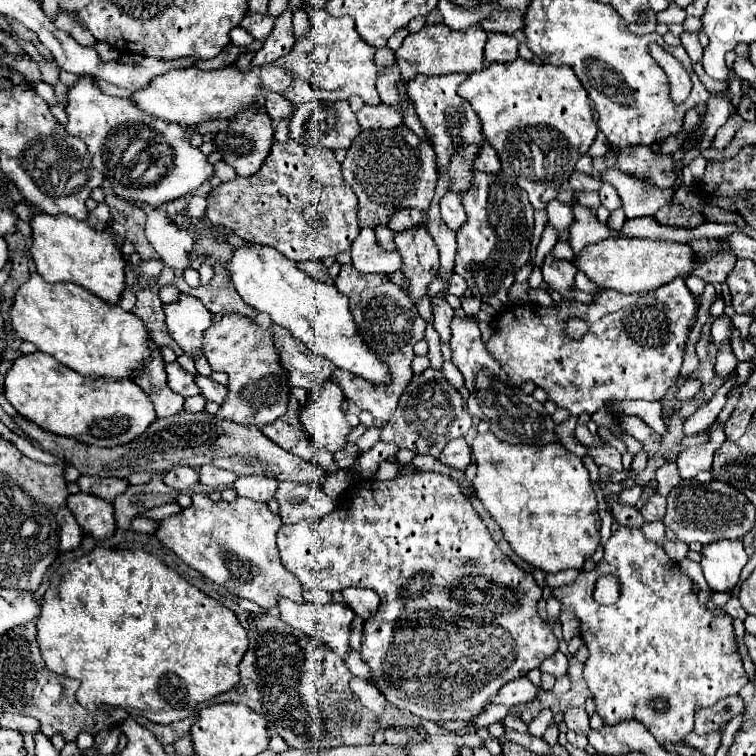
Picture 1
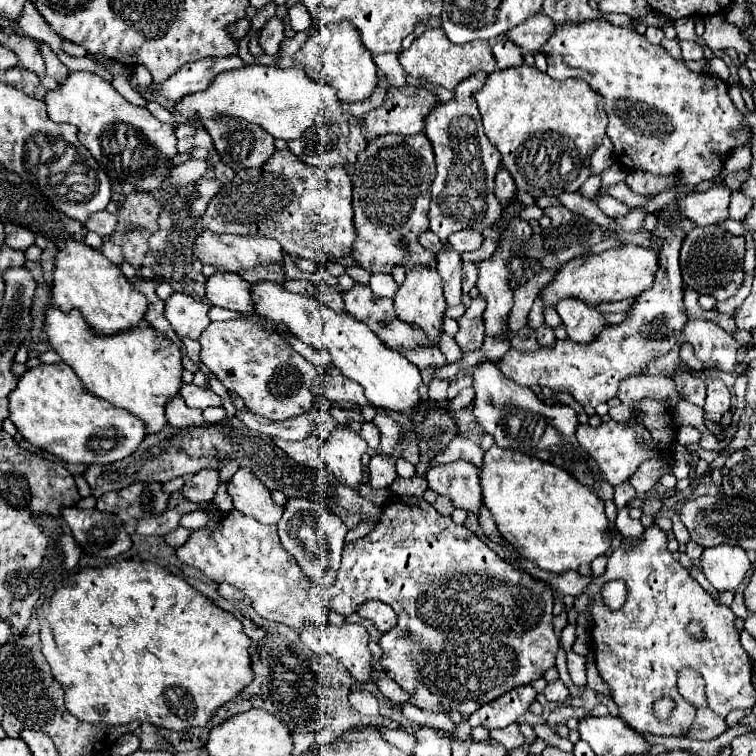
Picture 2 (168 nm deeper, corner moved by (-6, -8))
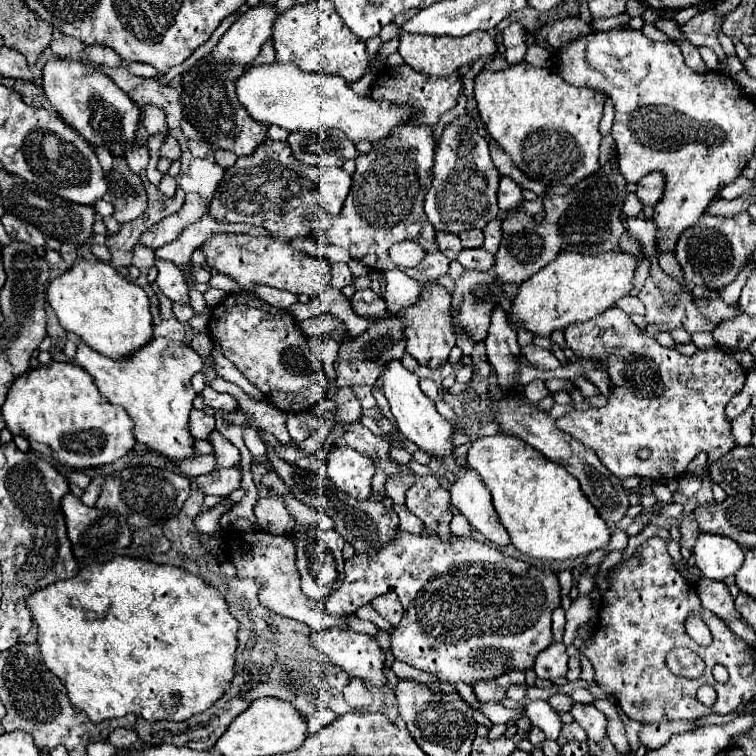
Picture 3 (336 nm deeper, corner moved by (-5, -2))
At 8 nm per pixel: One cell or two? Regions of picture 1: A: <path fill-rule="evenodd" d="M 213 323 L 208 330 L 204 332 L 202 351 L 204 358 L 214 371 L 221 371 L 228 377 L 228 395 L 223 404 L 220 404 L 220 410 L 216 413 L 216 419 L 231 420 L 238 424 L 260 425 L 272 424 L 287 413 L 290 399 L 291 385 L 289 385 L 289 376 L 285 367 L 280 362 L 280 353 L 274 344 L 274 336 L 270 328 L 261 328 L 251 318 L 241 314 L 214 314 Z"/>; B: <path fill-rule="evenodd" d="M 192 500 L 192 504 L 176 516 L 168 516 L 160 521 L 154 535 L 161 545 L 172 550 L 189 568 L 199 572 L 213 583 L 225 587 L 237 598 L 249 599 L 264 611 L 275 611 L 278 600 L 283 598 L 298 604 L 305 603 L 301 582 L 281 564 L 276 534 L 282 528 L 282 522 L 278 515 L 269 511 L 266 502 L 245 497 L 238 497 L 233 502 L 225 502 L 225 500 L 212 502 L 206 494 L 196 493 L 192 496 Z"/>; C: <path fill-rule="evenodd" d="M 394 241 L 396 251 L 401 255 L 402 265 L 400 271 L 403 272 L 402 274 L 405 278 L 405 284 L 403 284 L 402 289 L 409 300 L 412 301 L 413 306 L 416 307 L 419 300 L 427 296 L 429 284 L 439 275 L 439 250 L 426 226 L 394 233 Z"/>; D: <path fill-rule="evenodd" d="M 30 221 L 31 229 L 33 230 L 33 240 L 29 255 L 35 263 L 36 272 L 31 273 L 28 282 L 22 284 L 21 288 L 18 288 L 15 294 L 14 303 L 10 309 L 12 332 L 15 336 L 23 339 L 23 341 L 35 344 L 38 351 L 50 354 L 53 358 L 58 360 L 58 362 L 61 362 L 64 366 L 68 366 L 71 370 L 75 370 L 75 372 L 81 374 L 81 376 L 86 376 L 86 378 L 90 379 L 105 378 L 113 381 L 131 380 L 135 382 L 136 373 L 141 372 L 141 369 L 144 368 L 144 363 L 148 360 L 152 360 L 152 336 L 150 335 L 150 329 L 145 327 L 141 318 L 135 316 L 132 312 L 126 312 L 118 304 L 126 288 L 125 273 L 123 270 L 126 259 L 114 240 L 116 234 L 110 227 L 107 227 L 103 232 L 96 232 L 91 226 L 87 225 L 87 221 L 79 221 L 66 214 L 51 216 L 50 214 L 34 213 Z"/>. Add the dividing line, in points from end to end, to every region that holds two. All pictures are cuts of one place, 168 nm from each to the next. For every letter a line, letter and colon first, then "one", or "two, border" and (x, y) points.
A: one
B: one
C: one
D: two, border (36, 270), (50, 283), (76, 283), (99, 298), (109, 303), (117, 304)

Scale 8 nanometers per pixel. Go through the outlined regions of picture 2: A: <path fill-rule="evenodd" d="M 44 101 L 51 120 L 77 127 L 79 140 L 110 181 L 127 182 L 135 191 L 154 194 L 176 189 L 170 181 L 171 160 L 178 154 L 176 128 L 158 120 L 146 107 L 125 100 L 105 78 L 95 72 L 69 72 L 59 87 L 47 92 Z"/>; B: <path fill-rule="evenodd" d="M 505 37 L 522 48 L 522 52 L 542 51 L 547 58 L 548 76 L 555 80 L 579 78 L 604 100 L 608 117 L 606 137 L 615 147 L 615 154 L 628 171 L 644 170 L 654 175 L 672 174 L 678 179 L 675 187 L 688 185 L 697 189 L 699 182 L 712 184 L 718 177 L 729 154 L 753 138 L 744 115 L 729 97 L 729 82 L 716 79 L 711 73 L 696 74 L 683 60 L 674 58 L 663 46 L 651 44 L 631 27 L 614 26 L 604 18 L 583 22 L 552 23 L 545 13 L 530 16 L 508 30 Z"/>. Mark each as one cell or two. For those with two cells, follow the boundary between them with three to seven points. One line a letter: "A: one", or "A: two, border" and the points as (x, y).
A: one
B: two, border (554, 23), (549, 37), (542, 46), (542, 50)

